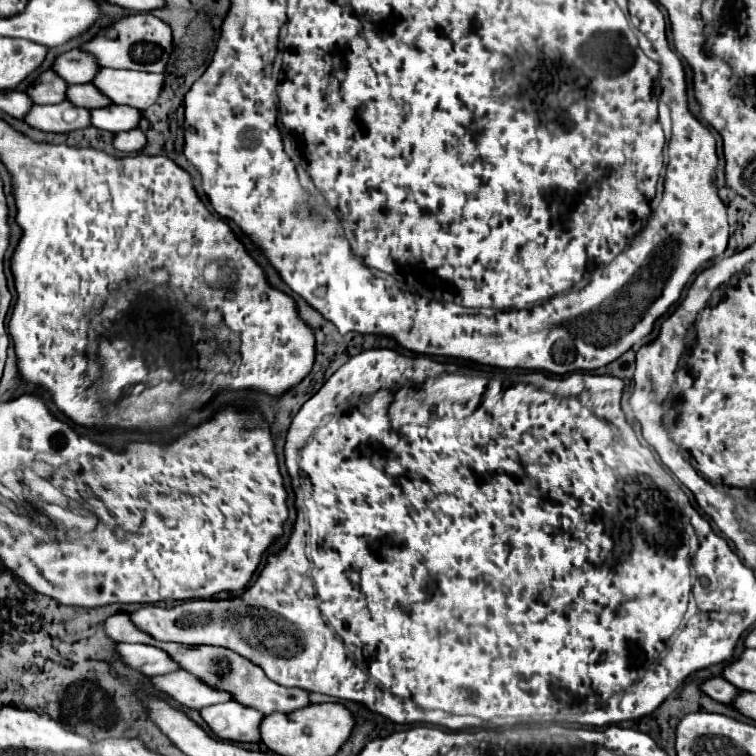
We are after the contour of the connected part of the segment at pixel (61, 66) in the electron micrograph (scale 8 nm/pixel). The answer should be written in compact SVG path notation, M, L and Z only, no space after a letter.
M72 49L62 53L54 61L54 73L62 77L66 83L90 83L98 71L98 63L94 57L86 55L80 49Z

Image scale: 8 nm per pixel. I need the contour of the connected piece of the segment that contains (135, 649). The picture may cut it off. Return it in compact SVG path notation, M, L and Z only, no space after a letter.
M116 643L114 651L124 661L126 667L140 671L142 675L166 675L178 671L178 665L160 649L150 645L130 645L130 643Z

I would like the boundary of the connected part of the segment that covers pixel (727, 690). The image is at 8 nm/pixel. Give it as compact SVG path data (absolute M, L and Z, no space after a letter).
M710 677L700 685L702 693L708 695L714 701L720 703L730 703L734 699L734 695L738 695L738 689L732 683L726 683L726 679L722 677Z

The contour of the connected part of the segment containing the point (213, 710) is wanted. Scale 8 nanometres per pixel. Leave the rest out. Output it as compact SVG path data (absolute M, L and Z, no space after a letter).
M226 701L220 705L210 705L200 711L200 717L208 723L208 727L220 739L228 741L260 741L258 725L262 721L262 713L250 707L242 707L236 701Z

